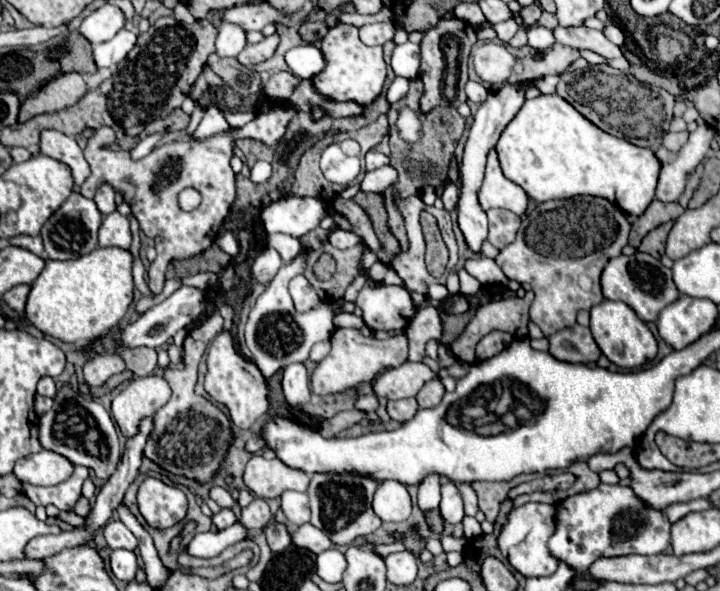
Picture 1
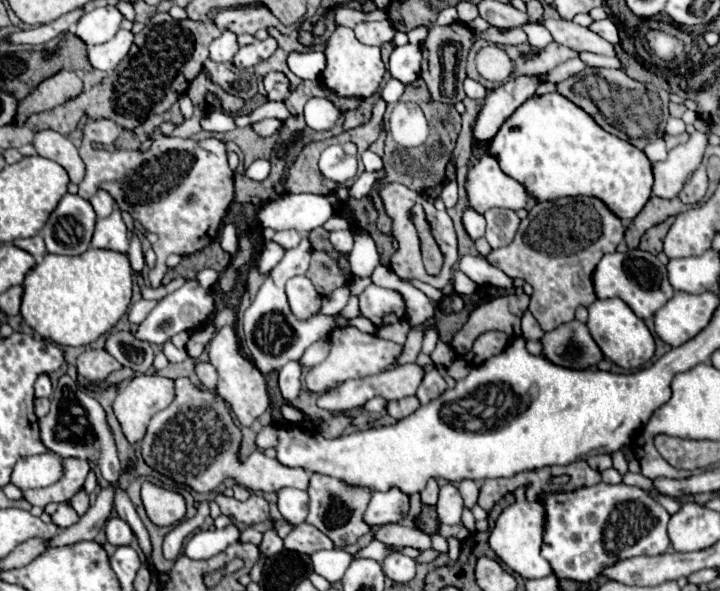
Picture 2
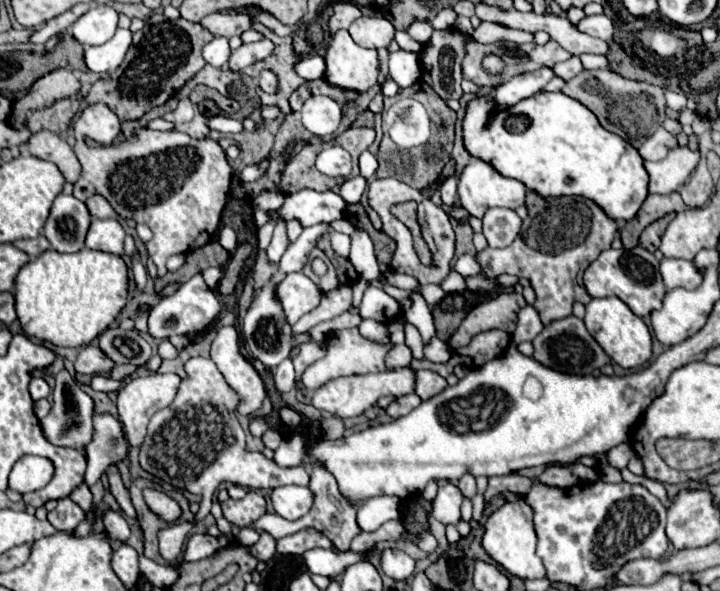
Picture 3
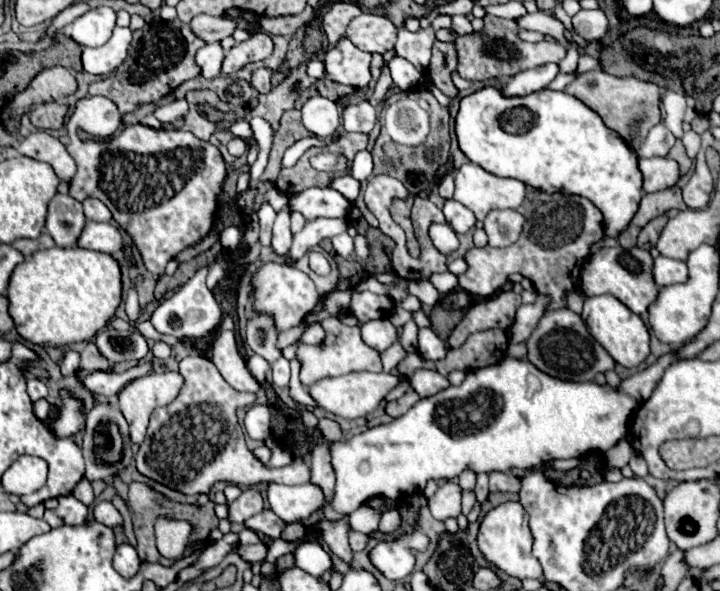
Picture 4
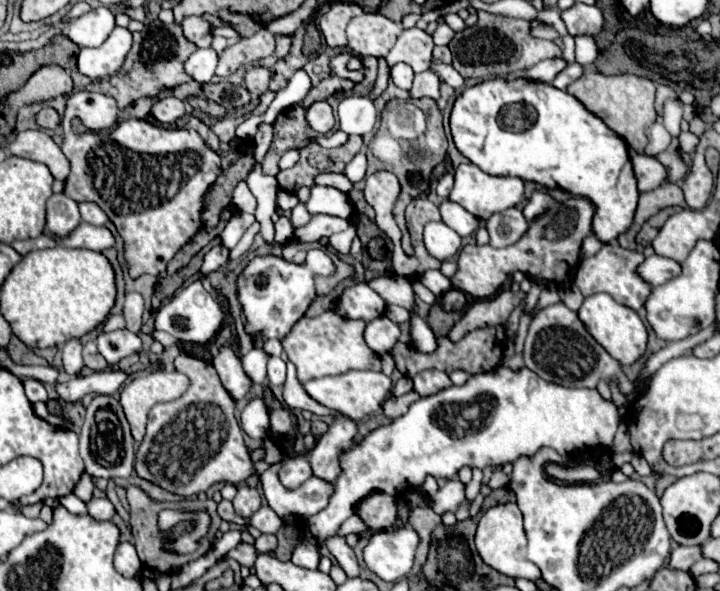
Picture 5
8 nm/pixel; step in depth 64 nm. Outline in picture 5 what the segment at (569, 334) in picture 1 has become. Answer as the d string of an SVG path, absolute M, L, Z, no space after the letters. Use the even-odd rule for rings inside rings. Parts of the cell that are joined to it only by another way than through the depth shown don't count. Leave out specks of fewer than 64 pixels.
M562 302L548 306L540 310L534 320L530 322L526 344L524 344L524 364L536 372L540 378L562 384L562 386L572 386L572 388L596 388L596 382L600 378L608 380L616 376L620 380L620 390L622 394L632 392L632 382L622 374L620 362L614 360L586 330L586 326L580 322L578 314L566 308Z

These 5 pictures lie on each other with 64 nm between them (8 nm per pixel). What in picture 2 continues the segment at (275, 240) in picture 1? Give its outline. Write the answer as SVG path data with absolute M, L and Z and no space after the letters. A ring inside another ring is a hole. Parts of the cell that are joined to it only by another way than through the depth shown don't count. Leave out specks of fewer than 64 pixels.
M296 230L276 232L276 234L274 234L274 238L272 238L272 242L280 244L284 250L288 250L288 248L296 248L296 244L300 244L300 240L302 240L302 236L300 236Z

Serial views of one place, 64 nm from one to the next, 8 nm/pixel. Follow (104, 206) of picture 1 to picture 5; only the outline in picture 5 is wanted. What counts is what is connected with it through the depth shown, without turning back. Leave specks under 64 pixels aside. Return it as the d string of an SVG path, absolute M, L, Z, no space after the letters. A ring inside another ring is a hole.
M82 202L80 204L80 214L82 214L84 222L94 224L94 226L104 226L104 224L110 222L106 212L98 204L92 204L92 202Z

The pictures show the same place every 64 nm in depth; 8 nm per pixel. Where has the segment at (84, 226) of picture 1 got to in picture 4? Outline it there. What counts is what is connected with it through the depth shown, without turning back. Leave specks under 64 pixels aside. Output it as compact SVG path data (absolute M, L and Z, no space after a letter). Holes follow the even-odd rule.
M56 194L48 206L46 230L58 248L78 246L80 232L84 230L84 208L68 194Z

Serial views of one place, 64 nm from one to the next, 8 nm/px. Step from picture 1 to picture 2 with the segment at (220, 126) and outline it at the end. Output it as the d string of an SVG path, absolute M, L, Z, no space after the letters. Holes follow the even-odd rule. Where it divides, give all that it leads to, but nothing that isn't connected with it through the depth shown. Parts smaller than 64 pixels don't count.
M212 112L212 114L202 116L200 126L206 132L228 132L228 130L234 128L232 118L228 114L224 114L224 112Z

